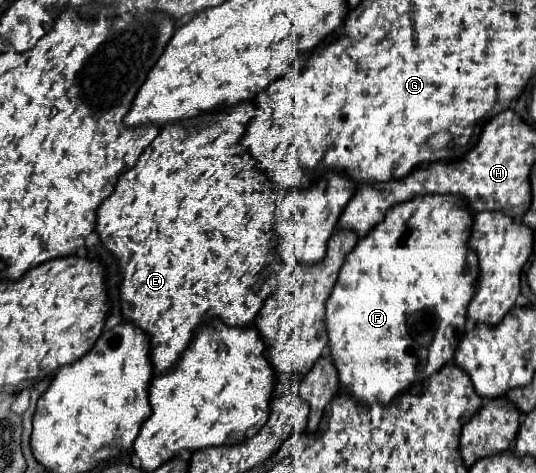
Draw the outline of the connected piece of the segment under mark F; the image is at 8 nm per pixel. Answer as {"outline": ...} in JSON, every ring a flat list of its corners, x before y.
{"outline":[[437,194,417,196,417,198,409,200,409,202,393,206,385,214,385,220,381,224,377,224,365,238,361,238,357,242,357,246,353,248,353,252,347,256,345,266,339,272,337,284,335,284,335,288,333,288,333,292,331,292,329,300,327,300,325,328,327,328,327,338,329,338,329,352,331,352,333,364,335,364,337,374,339,374,339,384,359,404,377,406,377,408,387,406,401,392,405,392,411,384,429,378,433,372,441,370,445,364,451,362,453,348,457,348,459,338,465,334,467,304,469,304,469,300,471,300,471,296,475,292,475,280,477,280,477,256,467,248,467,238,471,234,471,224,473,224,473,216,465,210,465,204,461,202,461,198,455,198,455,196,437,196]]}

